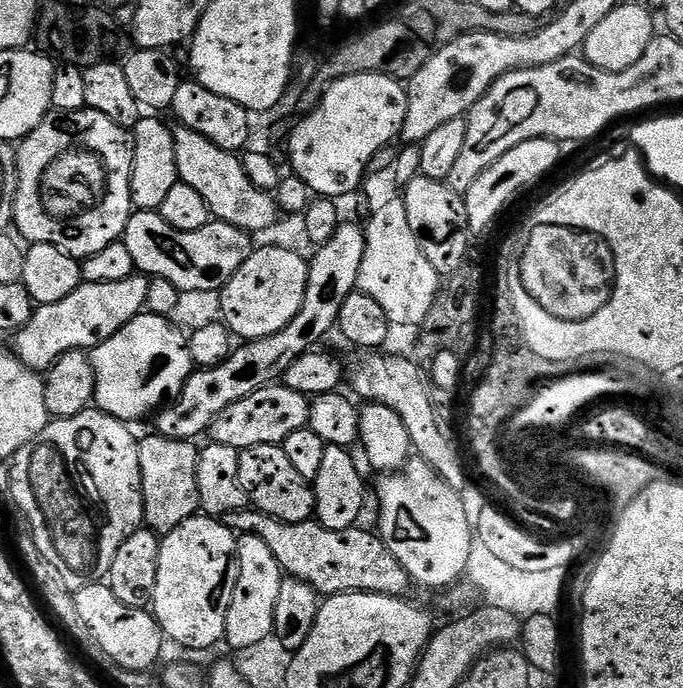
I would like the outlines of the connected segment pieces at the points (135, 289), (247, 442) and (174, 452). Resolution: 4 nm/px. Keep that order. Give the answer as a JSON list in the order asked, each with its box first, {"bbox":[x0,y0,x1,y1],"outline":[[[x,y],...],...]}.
[{"bbox":[14,274,149,373],"outline":[[[133,274],[122,282],[105,284],[81,283],[74,294],[66,294],[62,302],[39,305],[33,311],[30,322],[14,334],[16,355],[21,362],[34,372],[47,373],[62,354],[97,348],[106,338],[118,334],[126,322],[145,311],[146,290],[149,277]]]},{"bbox":[210,386,309,450],"outline":[[[269,386],[250,394],[250,398],[242,398],[242,402],[234,402],[234,406],[226,406],[226,410],[222,410],[212,424],[210,436],[215,443],[241,450],[263,444],[283,445],[284,440],[294,434],[294,430],[309,427],[309,407],[309,397],[300,392],[283,386]]]},{"bbox":[138,434,200,534],"outline":[[[159,434],[151,435],[140,440],[138,450],[138,462],[142,470],[144,524],[157,534],[167,534],[200,512],[198,498],[200,454],[193,441],[175,440]]]}]

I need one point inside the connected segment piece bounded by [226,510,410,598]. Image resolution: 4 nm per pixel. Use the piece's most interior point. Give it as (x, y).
(350, 560)

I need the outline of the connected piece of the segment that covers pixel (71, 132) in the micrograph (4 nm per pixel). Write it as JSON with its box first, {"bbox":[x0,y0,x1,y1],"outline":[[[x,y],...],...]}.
{"bbox":[14,107,132,260],"outline":[[[86,107],[80,112],[56,112],[45,116],[43,122],[23,140],[16,148],[16,201],[14,202],[14,228],[29,245],[53,244],[66,254],[75,256],[77,260],[85,260],[90,254],[98,254],[98,250],[106,250],[106,246],[117,243],[123,237],[128,219],[132,217],[132,134],[129,129],[118,126],[106,118],[106,114],[96,114],[94,109]]]}

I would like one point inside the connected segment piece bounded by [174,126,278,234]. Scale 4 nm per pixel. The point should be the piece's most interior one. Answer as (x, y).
(218, 175)

